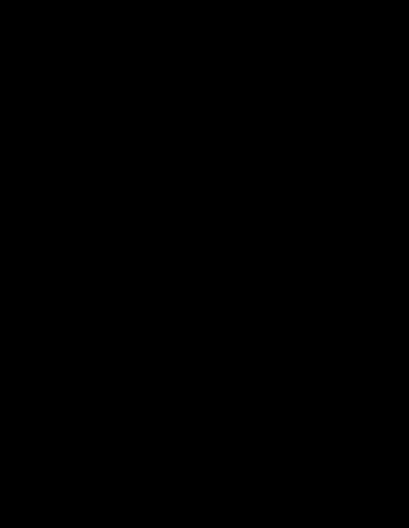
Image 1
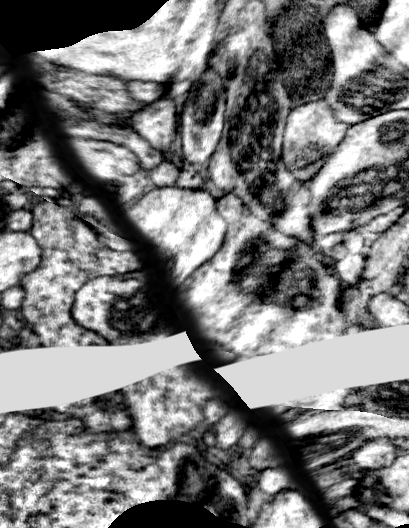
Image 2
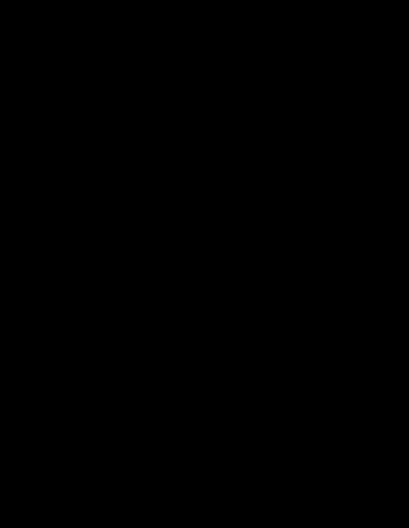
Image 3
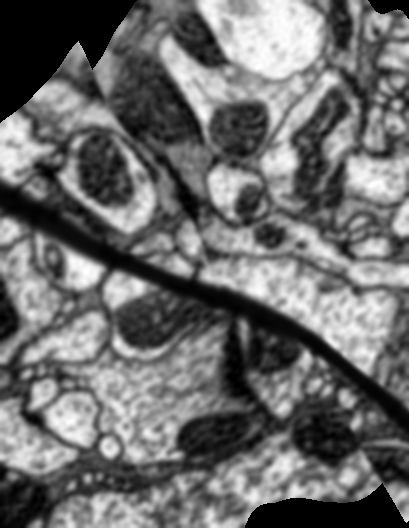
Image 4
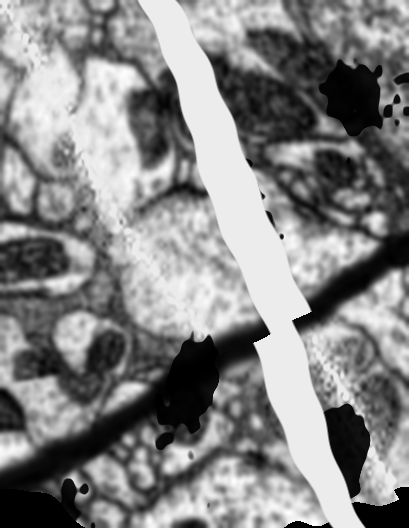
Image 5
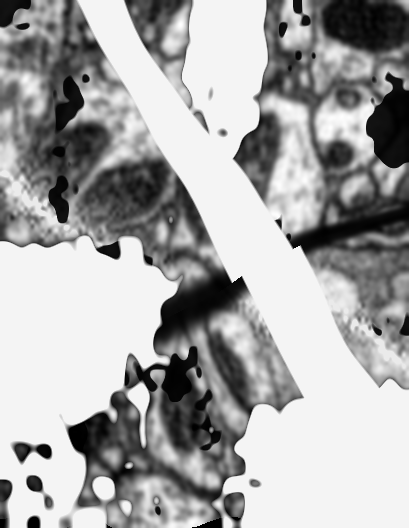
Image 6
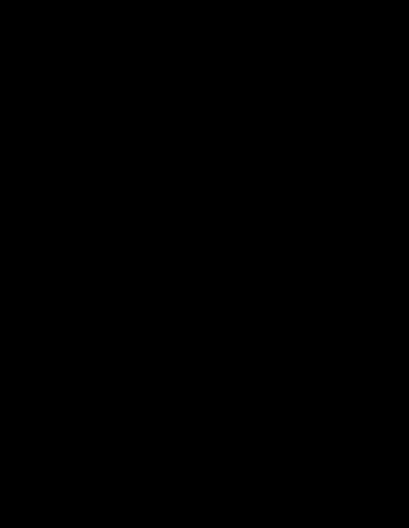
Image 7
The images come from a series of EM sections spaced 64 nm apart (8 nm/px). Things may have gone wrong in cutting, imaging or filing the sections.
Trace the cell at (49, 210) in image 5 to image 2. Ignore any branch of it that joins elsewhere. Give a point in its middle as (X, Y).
(158, 123)

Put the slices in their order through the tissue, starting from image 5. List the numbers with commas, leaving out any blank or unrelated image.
5, 6, 4, 2

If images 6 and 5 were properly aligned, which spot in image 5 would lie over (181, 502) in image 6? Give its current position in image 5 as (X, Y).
(203, 488)

